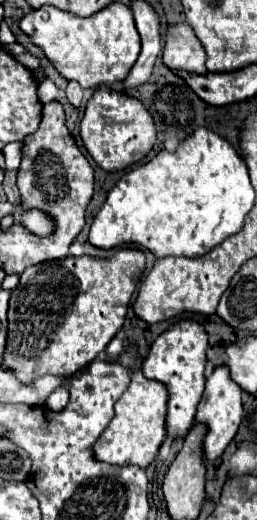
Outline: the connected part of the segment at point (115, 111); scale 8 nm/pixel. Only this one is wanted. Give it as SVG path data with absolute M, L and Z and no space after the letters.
M99 87L87 103L85 115L81 119L81 139L93 161L105 171L121 171L133 163L143 161L143 157L155 145L155 123L151 113L137 103L135 97L111 91L109 87Z

